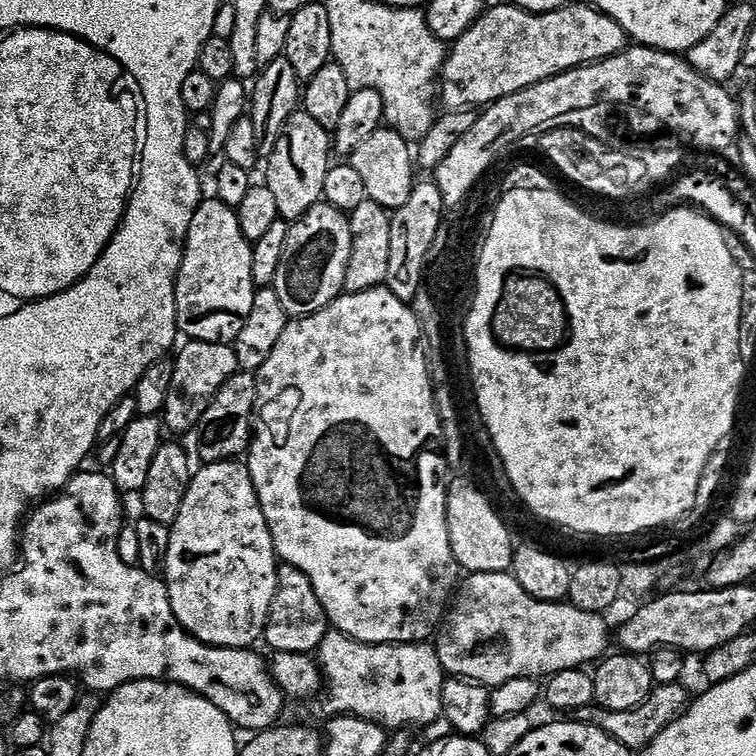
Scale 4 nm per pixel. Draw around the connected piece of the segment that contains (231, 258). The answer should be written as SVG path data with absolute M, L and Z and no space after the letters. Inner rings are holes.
M215 198L201 199L190 222L180 273L176 275L176 326L183 335L185 332L188 340L235 345L238 334L242 334L242 326L246 326L246 318L250 318L250 309L254 306L257 287L250 274L251 261L252 244L242 234L242 226L238 226L236 209Z

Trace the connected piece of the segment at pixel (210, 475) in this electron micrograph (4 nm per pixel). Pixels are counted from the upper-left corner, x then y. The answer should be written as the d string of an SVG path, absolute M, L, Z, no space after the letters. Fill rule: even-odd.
M220 460L195 469L182 508L170 525L170 551L162 579L168 586L170 606L178 622L195 640L215 648L252 648L268 624L268 615L278 586L278 557L266 514L258 502L247 467L236 460Z

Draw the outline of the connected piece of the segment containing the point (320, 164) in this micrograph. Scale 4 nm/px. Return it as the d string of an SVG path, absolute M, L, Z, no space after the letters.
M302 110L296 111L286 122L272 155L266 160L266 187L274 193L274 198L278 202L280 219L289 222L300 220L314 205L323 201L326 174L333 156L334 140L329 129L318 126L318 122L310 118L310 114Z

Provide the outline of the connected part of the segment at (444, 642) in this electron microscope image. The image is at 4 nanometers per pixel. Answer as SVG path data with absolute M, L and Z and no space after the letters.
M511 571L473 572L467 579L459 585L451 601L451 612L443 629L444 636L442 632L434 640L440 665L449 677L471 680L474 684L495 690L500 684L514 678L547 678L562 670L595 665L609 651L608 624L604 621L607 619L601 613L578 610L567 602L551 604L545 600L535 600L526 594L526 590L522 590Z

